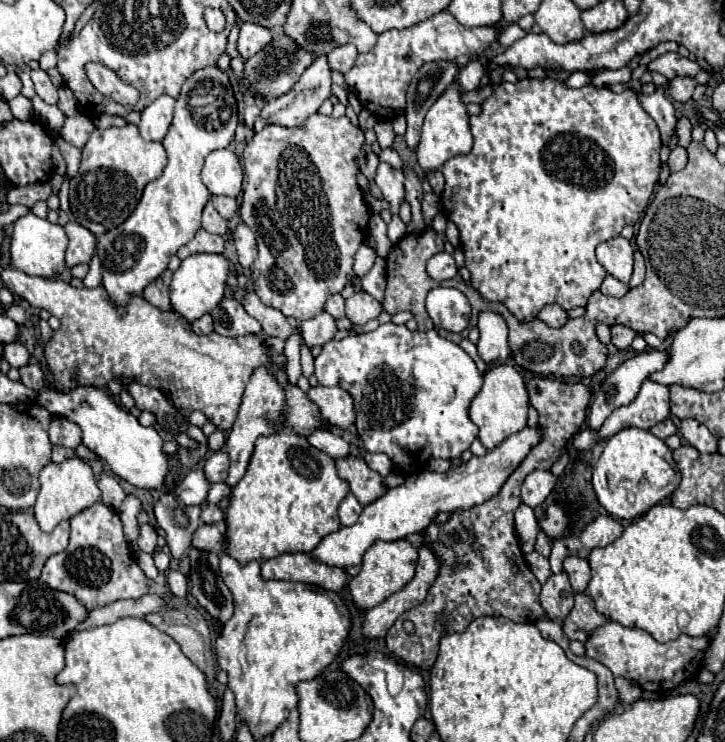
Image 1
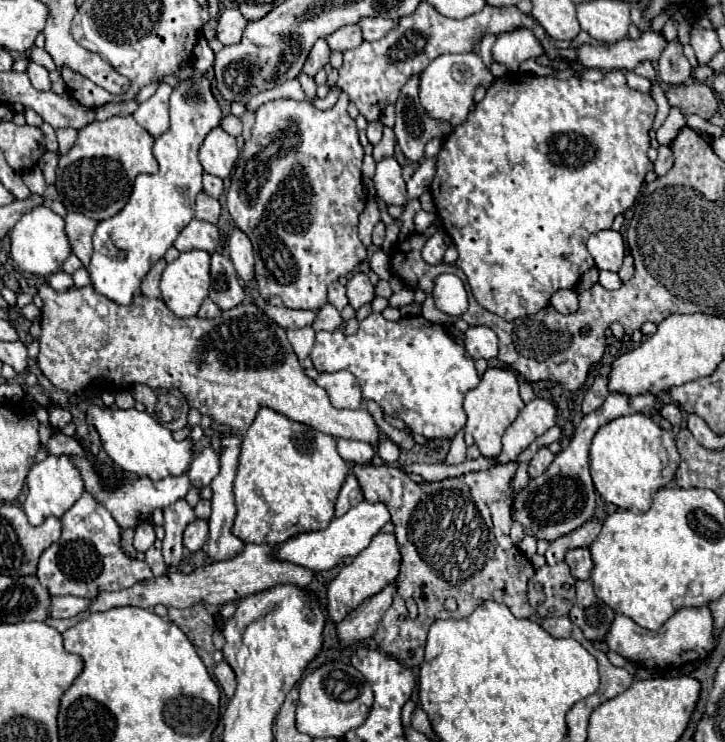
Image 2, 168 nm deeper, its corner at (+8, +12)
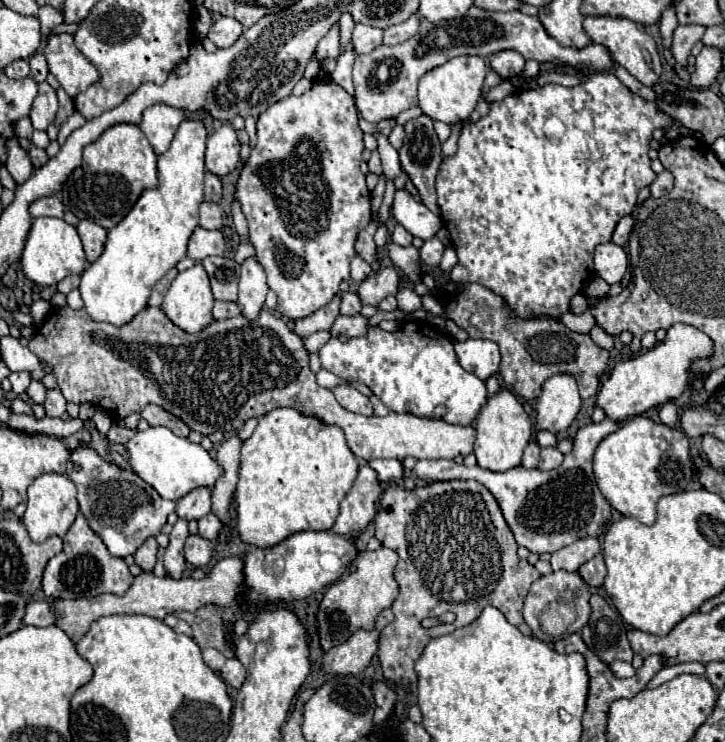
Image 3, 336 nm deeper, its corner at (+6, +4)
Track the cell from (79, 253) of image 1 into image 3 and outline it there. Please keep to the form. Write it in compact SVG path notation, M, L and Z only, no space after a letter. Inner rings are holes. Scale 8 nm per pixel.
M81 220L77 224L77 232L79 232L79 238L83 242L83 250L85 250L85 256L87 256L87 262L95 262L101 252L103 252L103 246L105 246L105 240L107 240L107 230L97 226L95 222L89 222L89 220Z

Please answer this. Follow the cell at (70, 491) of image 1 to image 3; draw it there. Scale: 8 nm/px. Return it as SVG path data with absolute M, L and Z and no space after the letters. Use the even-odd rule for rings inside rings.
M47 472L47 474L35 478L33 484L27 488L27 496L29 496L29 500L27 500L23 524L27 526L27 532L33 542L43 542L47 536L53 536L53 534L63 536L79 512L77 488L65 474Z

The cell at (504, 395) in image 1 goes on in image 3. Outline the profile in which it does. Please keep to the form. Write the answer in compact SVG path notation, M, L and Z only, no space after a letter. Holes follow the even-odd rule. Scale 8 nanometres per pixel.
M501 388L495 396L487 398L487 404L479 410L473 426L477 432L475 436L477 464L493 472L505 472L519 466L525 446L533 438L533 422L529 414L523 410L523 404L517 400L517 396L507 388Z

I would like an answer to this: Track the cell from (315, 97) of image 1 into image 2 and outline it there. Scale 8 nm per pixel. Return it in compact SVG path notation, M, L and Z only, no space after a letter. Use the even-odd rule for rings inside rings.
M319 38L315 42L315 46L311 48L311 52L309 52L309 58L307 58L305 66L303 66L303 72L307 72L309 76L315 76L329 62L329 54L331 54L331 48L329 48L327 40Z

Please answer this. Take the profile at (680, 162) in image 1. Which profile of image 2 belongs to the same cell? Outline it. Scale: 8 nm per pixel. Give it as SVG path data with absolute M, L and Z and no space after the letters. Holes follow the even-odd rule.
M659 146L659 158L655 160L655 174L665 176L673 166L673 152L669 146Z

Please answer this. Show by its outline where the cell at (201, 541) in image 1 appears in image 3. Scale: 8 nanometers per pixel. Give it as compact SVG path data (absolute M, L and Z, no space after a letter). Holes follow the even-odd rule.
M199 534L189 536L185 542L185 560L189 564L193 564L195 568L203 568L211 560L213 548L215 548L215 544L211 540L201 538Z

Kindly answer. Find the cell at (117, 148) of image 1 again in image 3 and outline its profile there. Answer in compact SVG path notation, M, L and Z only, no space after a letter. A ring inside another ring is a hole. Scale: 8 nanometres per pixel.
M115 124L83 150L81 166L71 172L61 188L61 202L65 210L71 210L77 218L91 220L109 230L125 218L145 188L159 184L155 162L157 156L139 126Z

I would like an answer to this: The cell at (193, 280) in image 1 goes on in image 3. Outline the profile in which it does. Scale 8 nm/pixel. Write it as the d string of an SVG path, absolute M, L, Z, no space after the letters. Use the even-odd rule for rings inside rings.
M195 264L193 268L177 274L165 294L161 308L173 324L189 334L195 334L213 322L213 302L215 300L207 272L203 264Z

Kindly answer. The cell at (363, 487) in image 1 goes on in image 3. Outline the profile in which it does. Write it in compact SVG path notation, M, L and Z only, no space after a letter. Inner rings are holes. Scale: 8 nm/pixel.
M451 480L419 484L413 490L405 490L401 484L391 484L379 498L375 536L385 548L399 554L395 568L399 596L391 604L395 618L383 628L377 650L387 680L415 684L417 672L413 666L427 642L471 624L479 618L485 606L495 606L505 614L509 624L519 628L521 634L531 636L531 628L525 624L521 608L529 586L541 574L535 566L517 556L517 542L503 518L499 502L483 484L475 480ZM481 500L485 502L491 522L481 522ZM425 502L427 510L419 510ZM413 514L415 528L411 526ZM445 612L455 612L457 620L429 630L421 628L425 618L437 618Z

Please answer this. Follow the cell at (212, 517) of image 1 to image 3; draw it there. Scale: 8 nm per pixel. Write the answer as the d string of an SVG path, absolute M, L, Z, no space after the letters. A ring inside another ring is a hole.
M213 512L199 518L199 536L207 538L207 540L217 540L219 528L221 528L221 520Z

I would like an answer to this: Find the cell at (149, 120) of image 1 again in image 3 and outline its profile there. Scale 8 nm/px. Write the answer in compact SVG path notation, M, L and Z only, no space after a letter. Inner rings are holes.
M153 104L143 112L143 120L139 128L151 142L155 154L163 154L169 148L175 136L175 130L179 126L179 120L183 118L185 118L185 112L181 108L167 106L167 104Z

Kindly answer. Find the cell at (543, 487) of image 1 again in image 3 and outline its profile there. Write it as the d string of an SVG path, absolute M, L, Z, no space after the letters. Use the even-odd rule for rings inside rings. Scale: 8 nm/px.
M543 448L541 456L539 456L537 468L543 470L543 472L549 472L549 470L559 468L561 462L563 462L563 454L557 448Z

